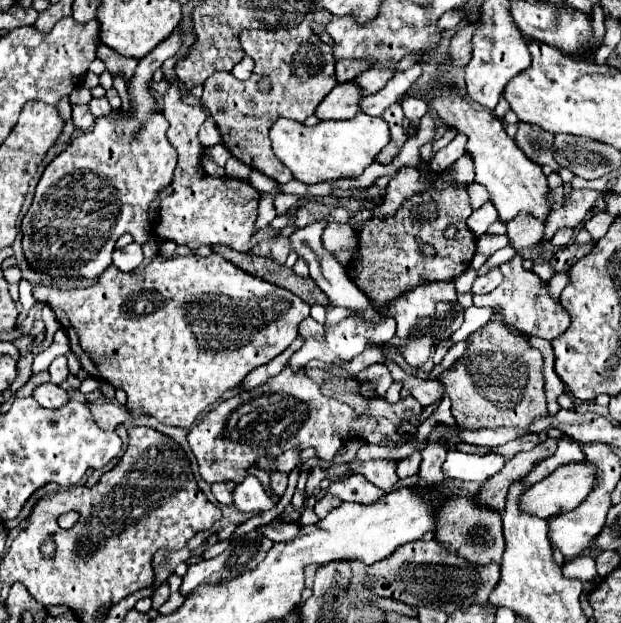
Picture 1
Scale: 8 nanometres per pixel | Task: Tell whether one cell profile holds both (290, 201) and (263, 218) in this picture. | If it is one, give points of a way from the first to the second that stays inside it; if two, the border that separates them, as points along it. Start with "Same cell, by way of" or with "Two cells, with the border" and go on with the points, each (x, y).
Two cells, with the border (274, 195), (274, 207), (278, 216)

